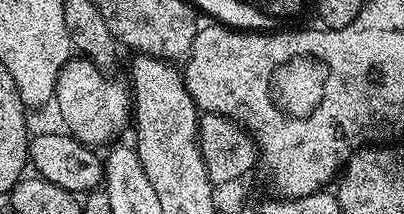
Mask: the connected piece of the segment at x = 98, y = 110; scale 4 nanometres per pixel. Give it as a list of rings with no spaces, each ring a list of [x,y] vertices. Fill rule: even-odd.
[[[84,57],[70,58],[69,62],[57,72],[57,86],[55,88],[55,104],[57,111],[61,114],[61,119],[65,122],[64,130],[70,135],[74,135],[80,143],[86,145],[98,145],[105,143],[109,145],[113,139],[125,126],[131,123],[131,91],[124,82],[117,79],[108,79],[106,72],[97,67]]]

